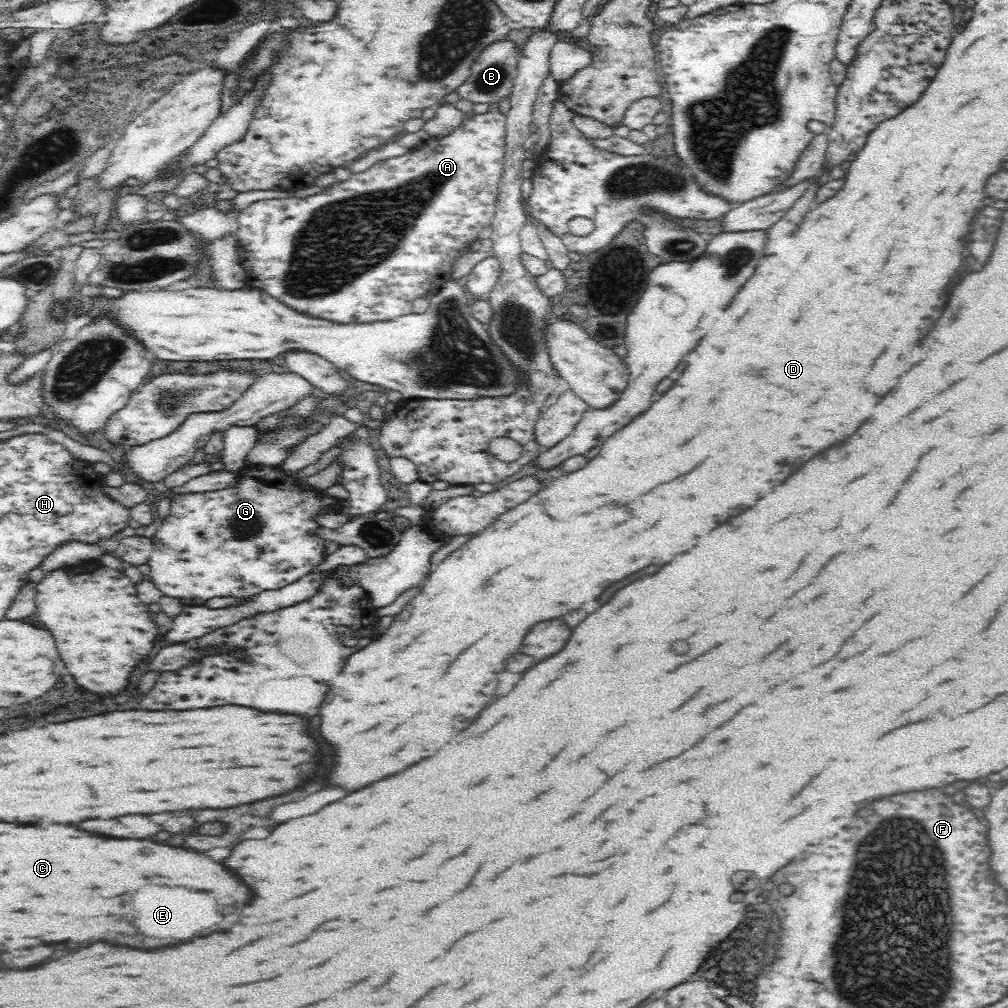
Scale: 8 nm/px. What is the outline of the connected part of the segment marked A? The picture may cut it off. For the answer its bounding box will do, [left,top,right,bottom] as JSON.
[236,103,505,324]

